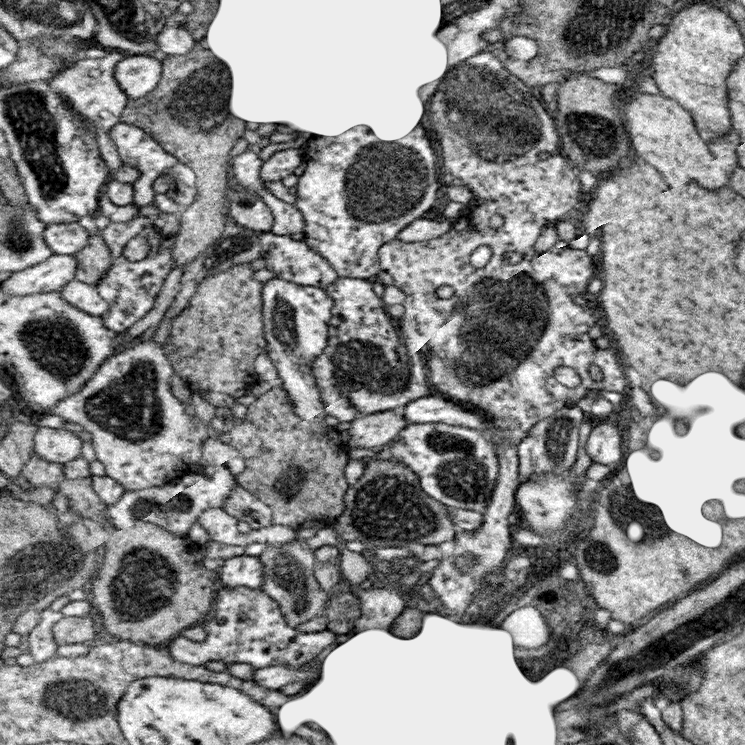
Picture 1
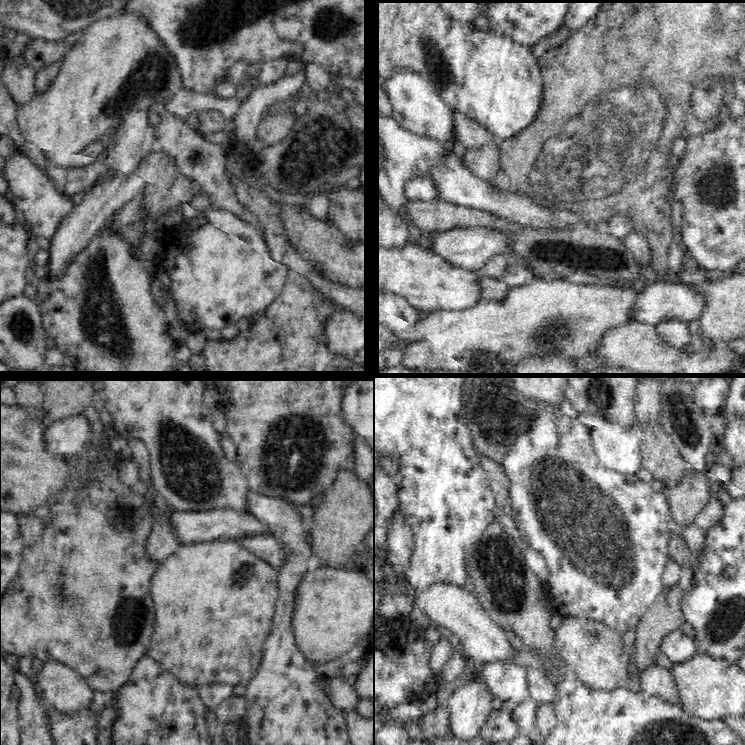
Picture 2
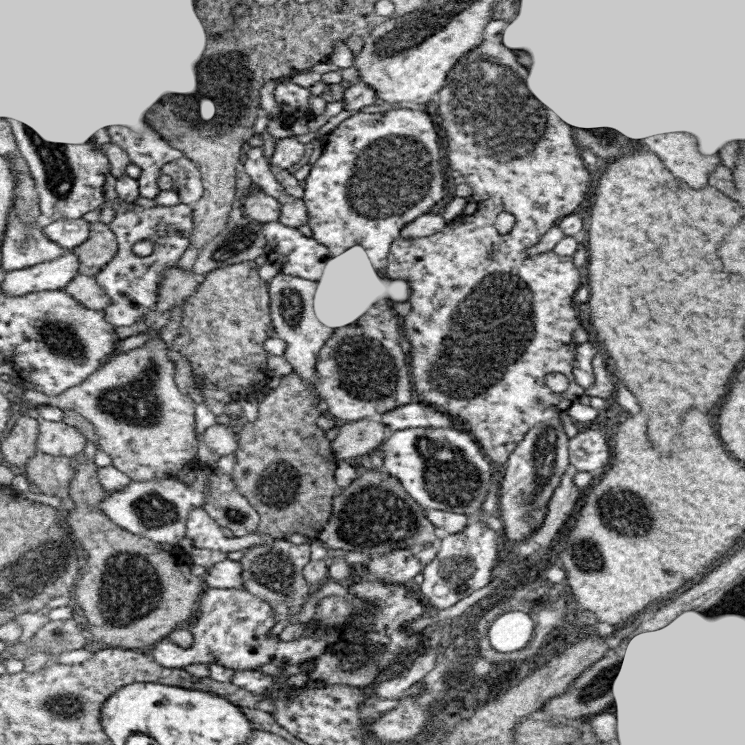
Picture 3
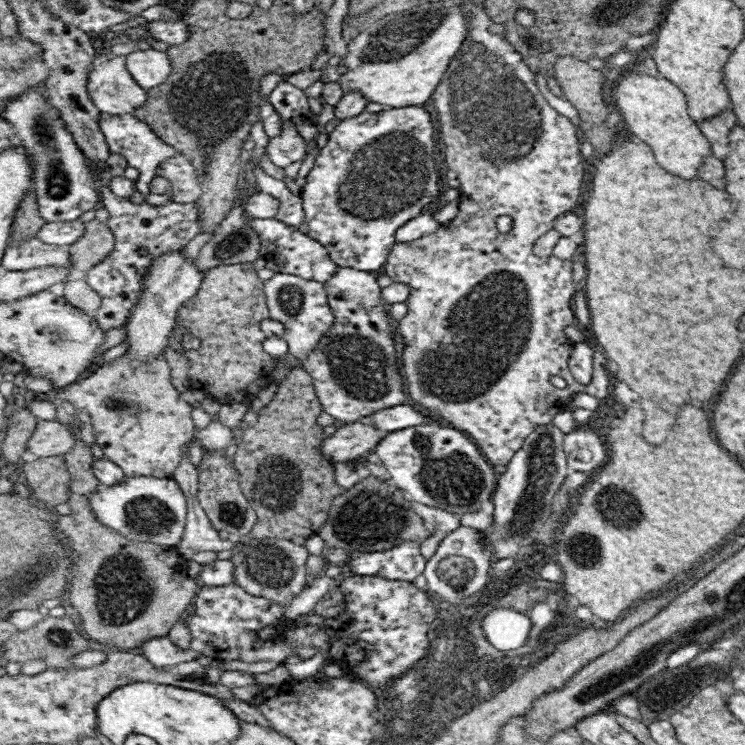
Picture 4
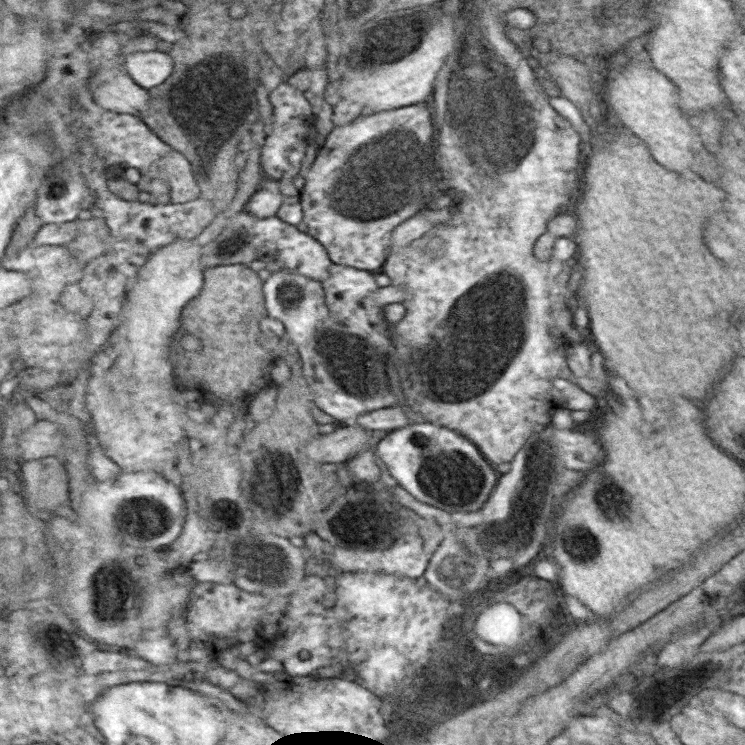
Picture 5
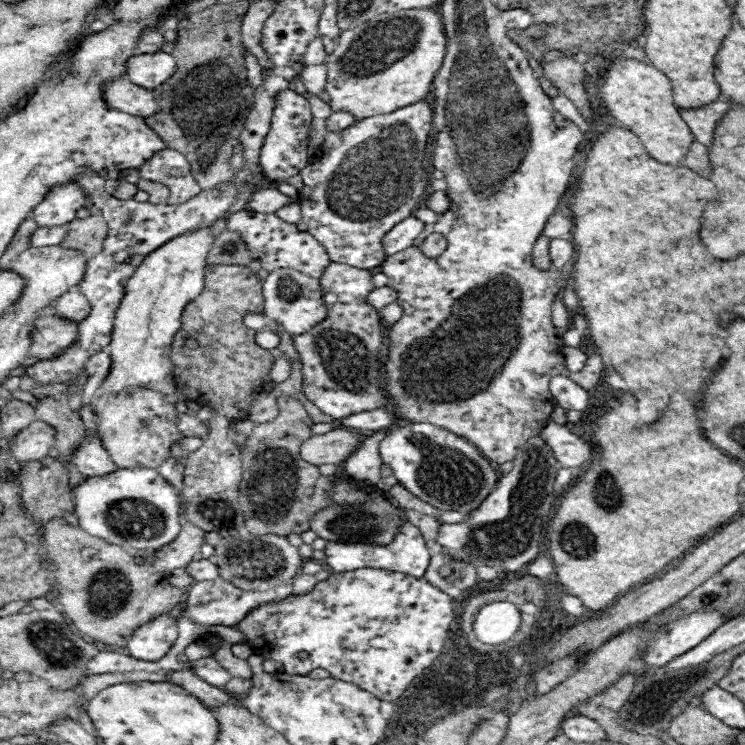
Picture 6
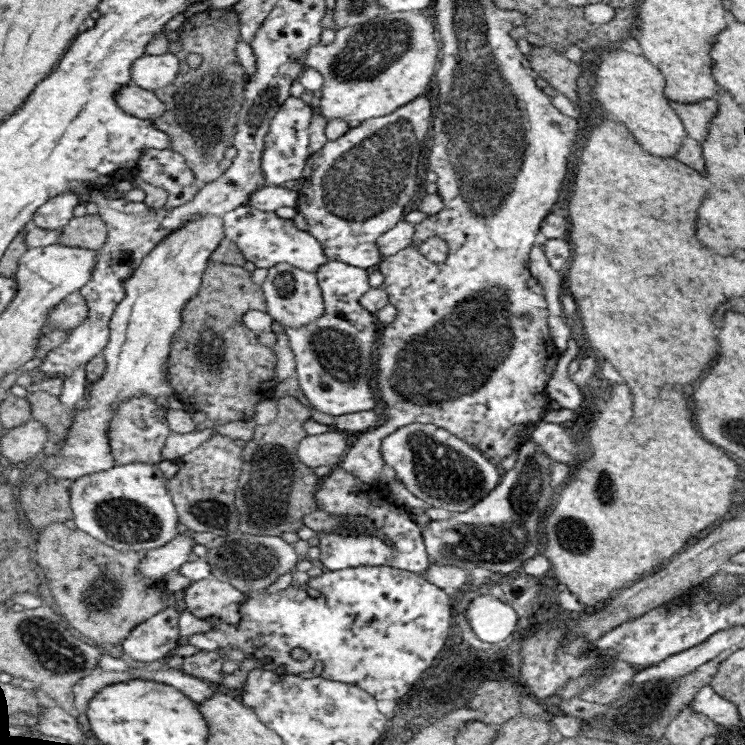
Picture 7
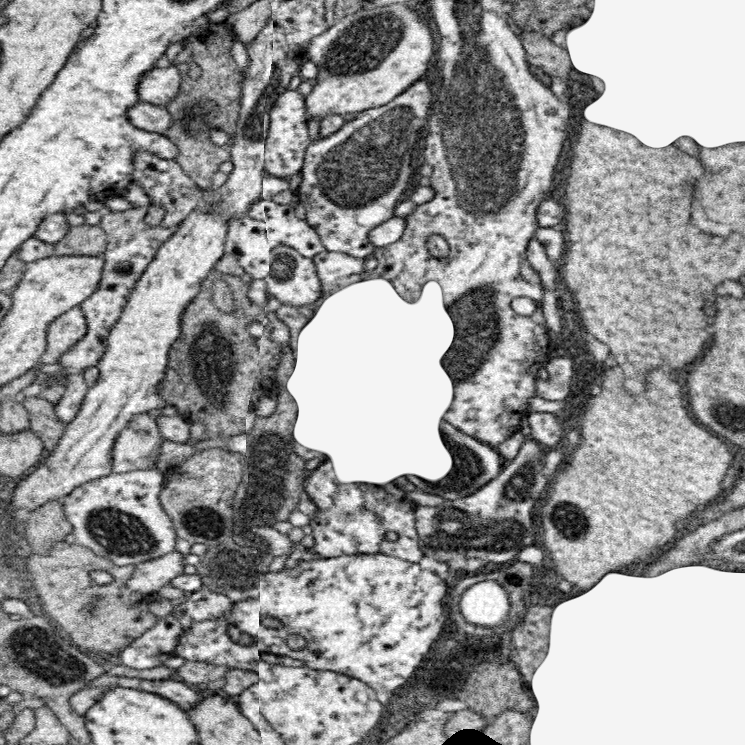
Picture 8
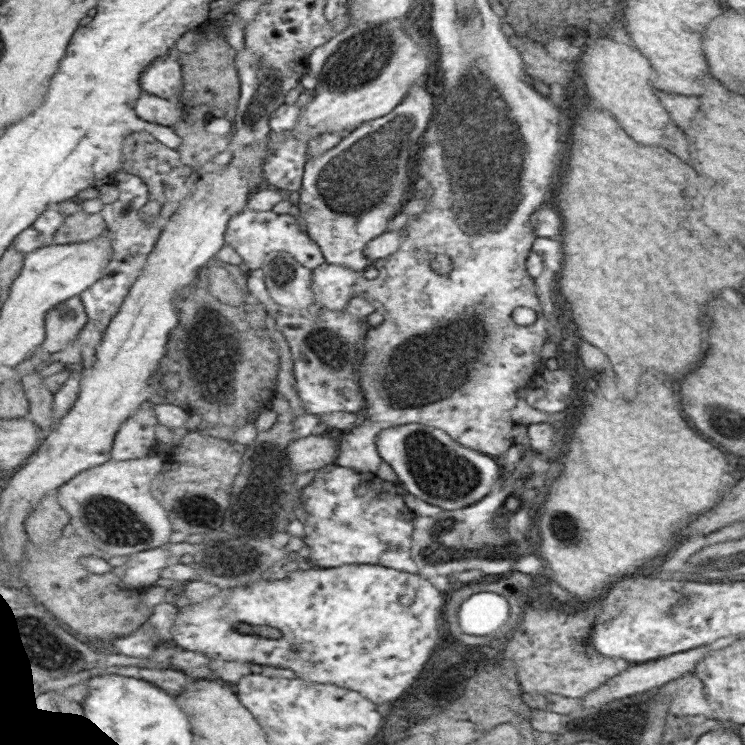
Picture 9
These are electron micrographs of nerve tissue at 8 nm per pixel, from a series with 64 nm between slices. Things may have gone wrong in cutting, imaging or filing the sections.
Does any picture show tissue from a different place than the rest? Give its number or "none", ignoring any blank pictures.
2

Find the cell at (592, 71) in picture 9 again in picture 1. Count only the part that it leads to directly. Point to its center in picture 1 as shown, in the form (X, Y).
(664, 132)

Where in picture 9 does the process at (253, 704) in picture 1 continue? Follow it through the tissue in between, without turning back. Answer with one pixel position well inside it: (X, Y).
(143, 725)

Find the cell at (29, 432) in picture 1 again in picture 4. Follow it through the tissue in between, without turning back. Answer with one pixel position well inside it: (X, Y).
(16, 444)

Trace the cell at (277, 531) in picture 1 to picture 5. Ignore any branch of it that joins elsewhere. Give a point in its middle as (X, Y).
(196, 538)

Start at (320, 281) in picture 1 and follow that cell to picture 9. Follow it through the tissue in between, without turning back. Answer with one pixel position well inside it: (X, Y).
(253, 235)

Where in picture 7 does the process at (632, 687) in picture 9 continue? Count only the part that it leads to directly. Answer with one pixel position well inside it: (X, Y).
(685, 663)

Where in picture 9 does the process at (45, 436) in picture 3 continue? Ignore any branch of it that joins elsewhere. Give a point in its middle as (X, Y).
(7, 443)

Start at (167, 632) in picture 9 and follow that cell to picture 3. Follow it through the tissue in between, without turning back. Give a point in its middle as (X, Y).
(236, 628)

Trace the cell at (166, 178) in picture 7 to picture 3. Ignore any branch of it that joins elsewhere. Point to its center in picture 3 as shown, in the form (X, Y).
(189, 183)

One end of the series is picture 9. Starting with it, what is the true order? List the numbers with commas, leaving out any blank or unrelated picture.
9, 8, 7, 6, 5, 4, 3, 1

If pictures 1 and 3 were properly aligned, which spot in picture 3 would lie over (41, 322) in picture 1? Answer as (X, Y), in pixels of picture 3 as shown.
(51, 317)

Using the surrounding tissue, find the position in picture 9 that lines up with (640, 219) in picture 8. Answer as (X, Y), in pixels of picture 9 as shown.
(640, 230)

